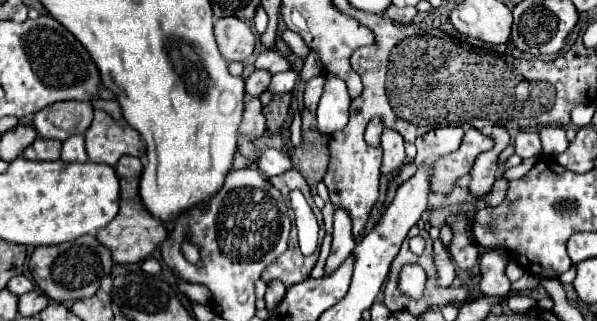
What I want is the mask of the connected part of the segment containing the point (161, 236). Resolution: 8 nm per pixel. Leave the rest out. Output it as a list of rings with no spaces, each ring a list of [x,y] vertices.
[[[122,157],[116,165],[116,175],[120,179],[120,211],[110,221],[110,225],[102,227],[102,231],[96,233],[98,241],[110,249],[112,259],[116,263],[138,263],[144,261],[164,239],[166,239],[166,227],[154,219],[142,205],[138,195],[138,181],[140,181],[140,159],[138,157]]]

